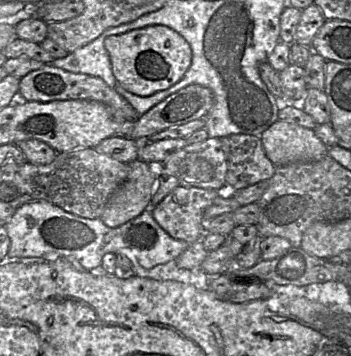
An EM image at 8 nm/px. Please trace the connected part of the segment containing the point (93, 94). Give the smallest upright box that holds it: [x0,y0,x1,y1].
[19,64,140,122]

